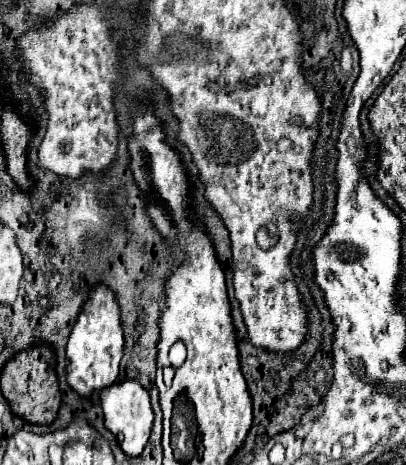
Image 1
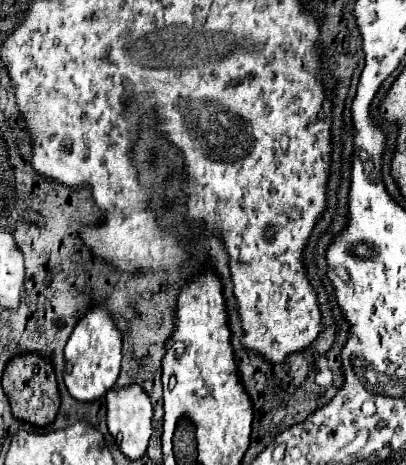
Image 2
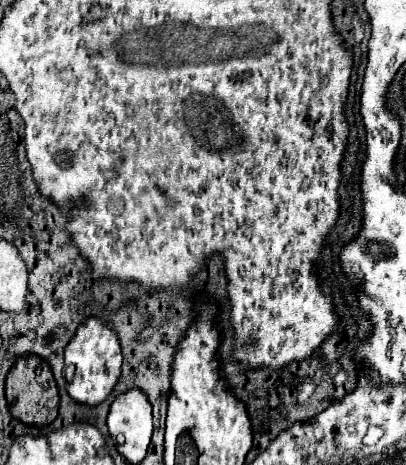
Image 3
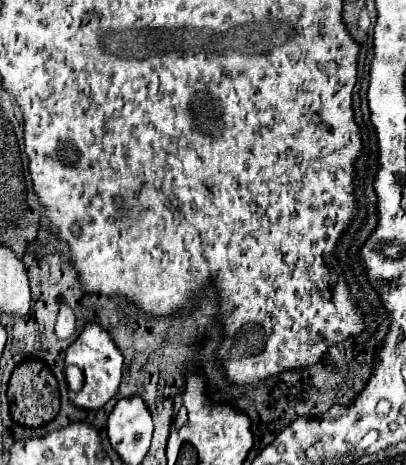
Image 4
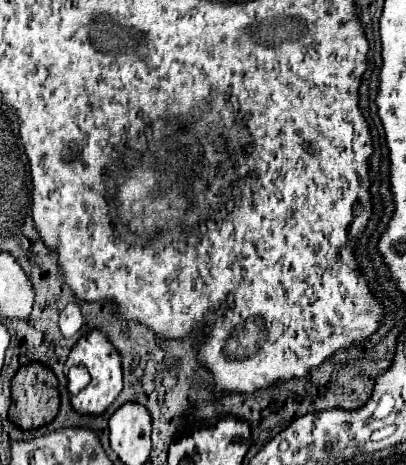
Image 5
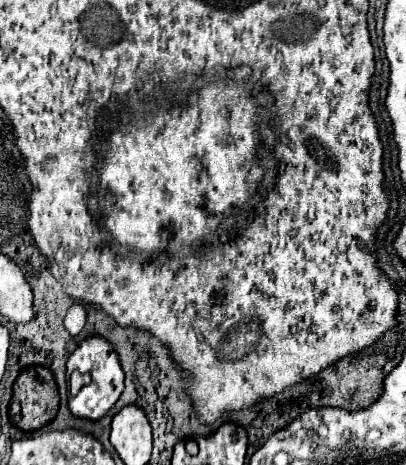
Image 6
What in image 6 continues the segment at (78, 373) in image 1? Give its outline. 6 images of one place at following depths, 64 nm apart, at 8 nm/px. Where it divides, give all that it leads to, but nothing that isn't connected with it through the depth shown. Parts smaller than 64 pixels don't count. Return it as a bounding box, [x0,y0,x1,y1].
[68,336,124,420]

